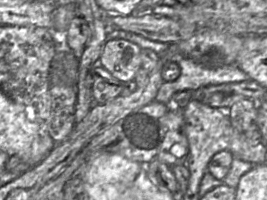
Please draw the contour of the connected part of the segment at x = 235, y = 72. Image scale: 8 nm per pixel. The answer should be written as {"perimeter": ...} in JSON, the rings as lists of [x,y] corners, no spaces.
{"perimeter":[[[172,54],[171,61],[179,65],[180,76],[172,82],[164,81],[154,100],[166,105],[170,102],[172,96],[179,91],[250,80],[249,76],[236,64],[211,67],[181,54]]]}

